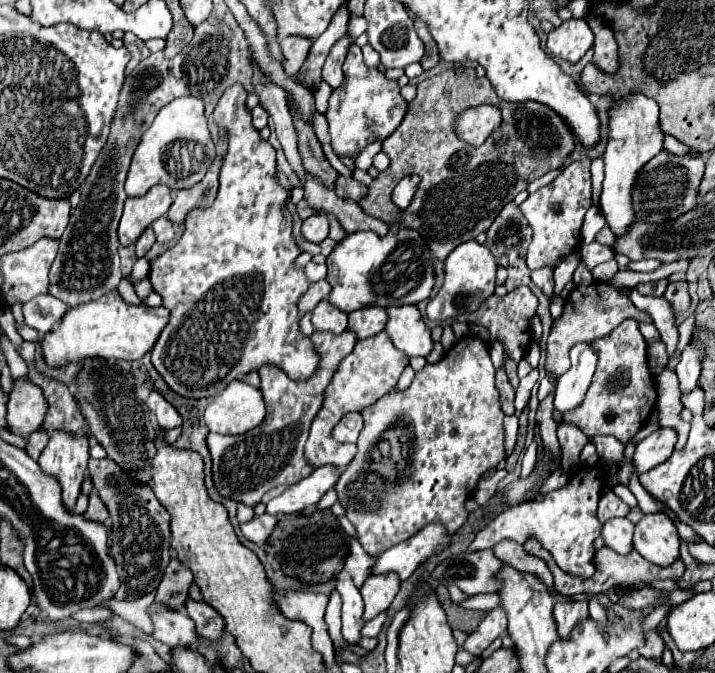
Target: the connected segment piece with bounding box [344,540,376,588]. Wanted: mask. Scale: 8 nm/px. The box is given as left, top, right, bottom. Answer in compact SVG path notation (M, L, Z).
M352 540L350 542L350 554L346 558L344 568L350 572L354 586L362 588L364 580L370 576L370 566L374 566L374 558L376 556L370 556L370 554L366 554L362 550L362 546L360 546L358 540Z

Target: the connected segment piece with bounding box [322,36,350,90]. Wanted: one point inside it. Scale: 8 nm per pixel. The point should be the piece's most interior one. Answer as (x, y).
(332, 73)

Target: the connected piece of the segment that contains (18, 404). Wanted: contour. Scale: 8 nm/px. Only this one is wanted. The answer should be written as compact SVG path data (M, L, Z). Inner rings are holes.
M28 378L14 380L14 390L8 400L6 424L8 430L16 436L28 438L44 420L48 412L48 404L38 386L34 386Z

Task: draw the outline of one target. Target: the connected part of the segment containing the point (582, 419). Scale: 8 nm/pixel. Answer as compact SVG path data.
M624 320L612 334L594 340L592 346L598 354L598 366L584 402L576 410L568 412L570 424L580 426L588 436L612 434L626 444L648 422L658 398L656 382L648 370L646 340L638 330L636 320Z

